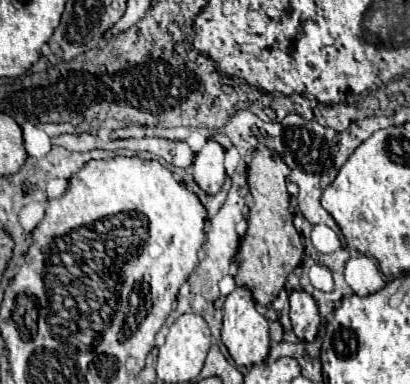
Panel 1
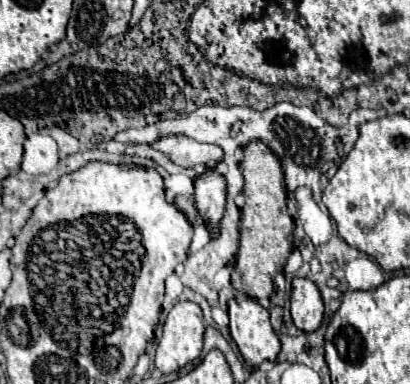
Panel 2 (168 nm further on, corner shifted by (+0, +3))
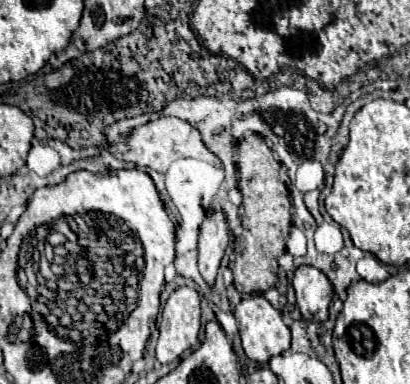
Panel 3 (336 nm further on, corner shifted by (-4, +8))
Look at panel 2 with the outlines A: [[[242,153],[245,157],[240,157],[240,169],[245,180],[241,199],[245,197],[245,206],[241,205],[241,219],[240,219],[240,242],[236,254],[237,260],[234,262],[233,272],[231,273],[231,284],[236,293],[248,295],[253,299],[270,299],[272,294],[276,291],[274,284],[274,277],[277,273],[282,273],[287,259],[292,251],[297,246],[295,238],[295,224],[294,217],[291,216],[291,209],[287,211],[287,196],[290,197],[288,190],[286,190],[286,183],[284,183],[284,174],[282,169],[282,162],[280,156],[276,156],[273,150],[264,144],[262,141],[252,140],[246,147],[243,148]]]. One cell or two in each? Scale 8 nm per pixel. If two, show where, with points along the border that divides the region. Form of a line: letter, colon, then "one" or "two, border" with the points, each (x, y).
A: one

